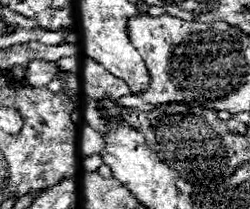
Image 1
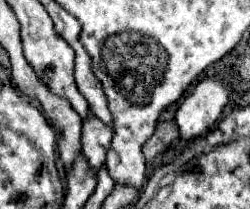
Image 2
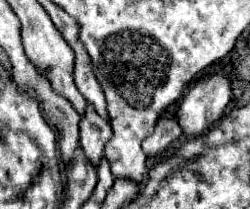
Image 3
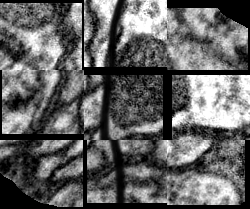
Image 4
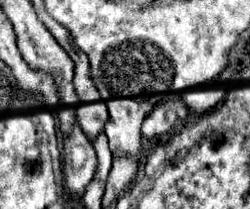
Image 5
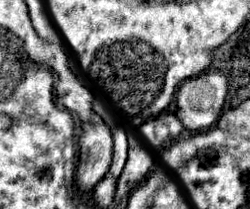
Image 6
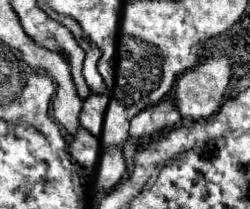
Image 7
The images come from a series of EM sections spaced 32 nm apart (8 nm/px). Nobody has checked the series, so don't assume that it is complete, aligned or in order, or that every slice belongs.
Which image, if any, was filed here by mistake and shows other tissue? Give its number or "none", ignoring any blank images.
1

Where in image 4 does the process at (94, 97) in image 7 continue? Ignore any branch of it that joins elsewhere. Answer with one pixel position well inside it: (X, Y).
(95, 108)

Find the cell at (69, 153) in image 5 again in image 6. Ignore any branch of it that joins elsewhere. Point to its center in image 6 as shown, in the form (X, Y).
(97, 151)

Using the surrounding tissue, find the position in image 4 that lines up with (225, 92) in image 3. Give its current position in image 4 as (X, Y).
(198, 151)

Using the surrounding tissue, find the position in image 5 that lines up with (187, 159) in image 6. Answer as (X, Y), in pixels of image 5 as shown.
(197, 139)

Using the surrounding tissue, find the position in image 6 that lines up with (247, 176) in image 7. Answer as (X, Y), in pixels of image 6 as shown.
(248, 184)

